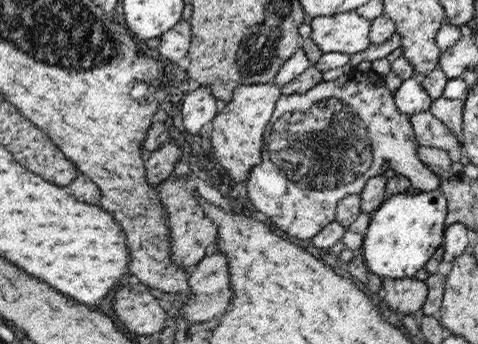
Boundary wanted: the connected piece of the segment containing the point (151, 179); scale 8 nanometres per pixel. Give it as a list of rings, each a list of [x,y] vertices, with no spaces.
[[[172,142],[162,144],[160,148],[147,154],[144,159],[144,167],[146,168],[146,183],[156,186],[162,180],[172,175],[173,166],[184,158],[181,156],[181,150],[174,146]]]

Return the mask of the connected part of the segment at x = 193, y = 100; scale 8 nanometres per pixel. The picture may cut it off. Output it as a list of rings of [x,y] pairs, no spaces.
[[[200,86],[187,94],[181,104],[181,116],[183,116],[183,128],[189,134],[195,134],[197,130],[202,132],[208,128],[217,115],[215,100],[209,88],[205,86]]]

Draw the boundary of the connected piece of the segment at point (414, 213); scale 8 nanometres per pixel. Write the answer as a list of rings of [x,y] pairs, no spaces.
[[[438,191],[403,192],[392,194],[369,216],[361,243],[365,266],[379,278],[404,279],[412,277],[441,246],[446,214],[445,197]]]

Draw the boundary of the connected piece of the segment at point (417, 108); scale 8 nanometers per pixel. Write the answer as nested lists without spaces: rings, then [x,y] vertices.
[[[412,77],[401,80],[399,88],[393,94],[393,104],[395,104],[397,112],[403,116],[428,111],[431,102],[427,92]]]

